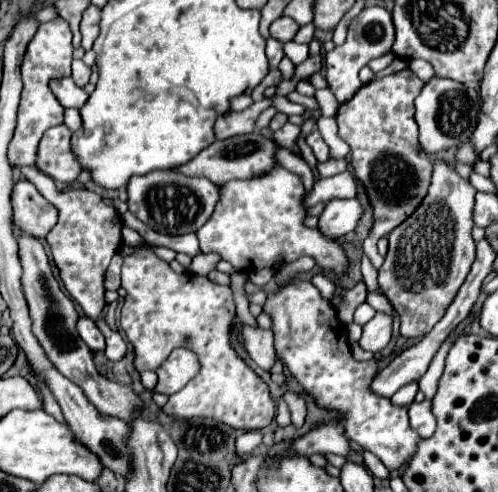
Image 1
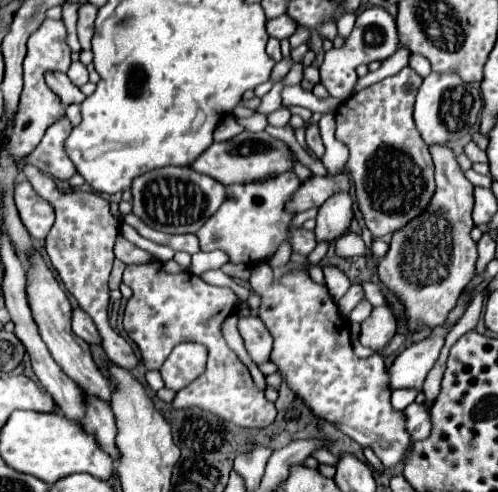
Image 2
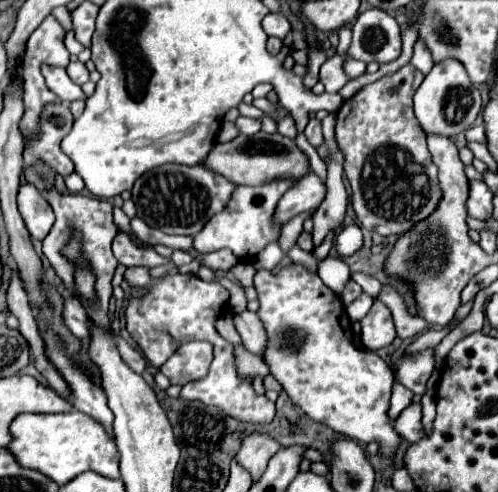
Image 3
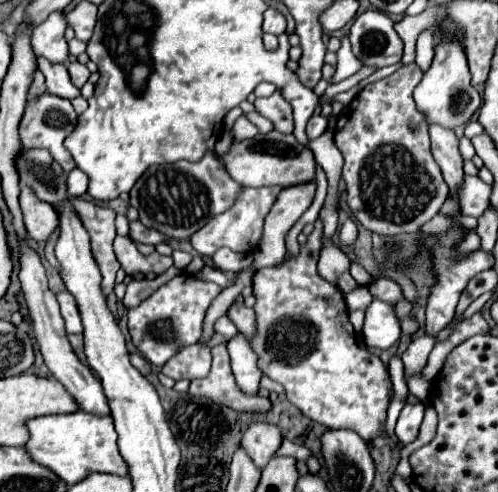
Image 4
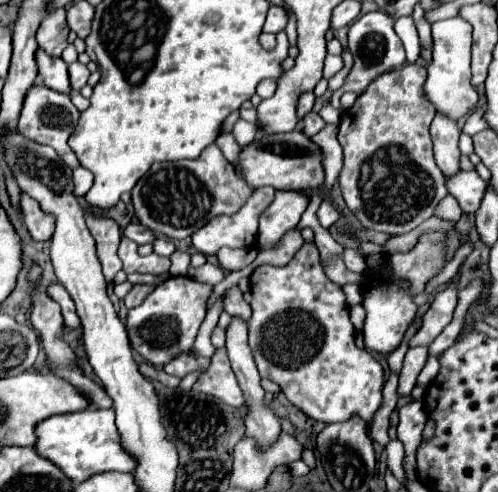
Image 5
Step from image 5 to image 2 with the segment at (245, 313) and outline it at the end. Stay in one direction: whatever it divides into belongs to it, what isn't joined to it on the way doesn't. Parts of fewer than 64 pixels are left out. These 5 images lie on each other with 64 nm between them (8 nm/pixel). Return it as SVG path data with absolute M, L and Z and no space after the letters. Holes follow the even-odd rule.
M240 316L238 318L238 332L244 338L246 352L250 358L260 364L270 360L270 350L272 350L272 336L264 328L262 320L258 316Z

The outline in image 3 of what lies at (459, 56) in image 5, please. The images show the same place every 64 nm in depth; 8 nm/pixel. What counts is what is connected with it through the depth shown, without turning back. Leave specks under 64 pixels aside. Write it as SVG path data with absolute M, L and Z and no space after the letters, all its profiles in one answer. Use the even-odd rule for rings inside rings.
M446 58L436 62L424 82L418 86L414 94L414 112L428 134L440 132L442 136L456 136L474 124L476 116L482 112L482 98L478 88L470 84L462 62L456 58Z

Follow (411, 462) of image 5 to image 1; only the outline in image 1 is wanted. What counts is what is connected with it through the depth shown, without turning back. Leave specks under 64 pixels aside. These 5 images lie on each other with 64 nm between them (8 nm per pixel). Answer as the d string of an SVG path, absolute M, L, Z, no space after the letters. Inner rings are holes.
M424 400L420 404L412 402L408 406L408 416L410 416L410 426L416 430L420 438L430 438L436 430L436 418L432 416L432 402Z

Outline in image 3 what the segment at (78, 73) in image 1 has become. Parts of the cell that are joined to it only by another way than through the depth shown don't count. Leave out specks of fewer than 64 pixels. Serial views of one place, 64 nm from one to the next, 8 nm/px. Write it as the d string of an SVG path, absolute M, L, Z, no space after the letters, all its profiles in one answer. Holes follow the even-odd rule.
M72 60L66 70L68 70L68 76L70 76L78 86L82 86L84 82L88 82L88 68L86 68L82 62Z

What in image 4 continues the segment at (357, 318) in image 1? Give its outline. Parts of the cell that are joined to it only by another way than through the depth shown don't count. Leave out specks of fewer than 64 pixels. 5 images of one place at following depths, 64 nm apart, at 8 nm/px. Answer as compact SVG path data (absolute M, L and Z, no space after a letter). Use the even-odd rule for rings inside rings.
M358 286L355 290L345 295L345 302L349 312L366 308L373 297L367 288Z

